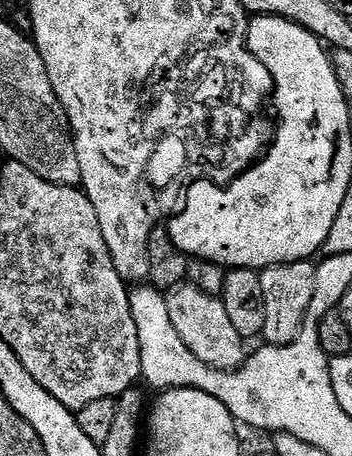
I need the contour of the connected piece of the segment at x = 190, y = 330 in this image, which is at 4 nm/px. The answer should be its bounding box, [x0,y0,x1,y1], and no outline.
[165,284,249,371]

